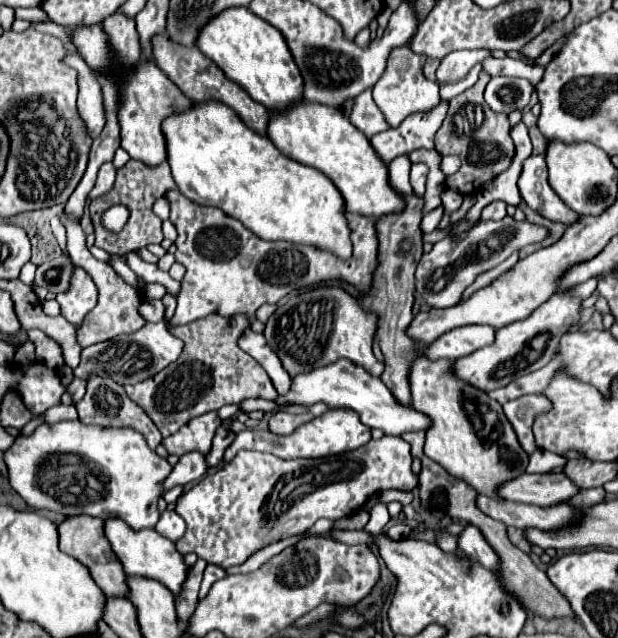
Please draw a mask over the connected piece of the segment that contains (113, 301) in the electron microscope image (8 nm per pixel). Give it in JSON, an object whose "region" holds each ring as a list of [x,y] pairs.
{"region":[[[61,215],[61,221],[63,221],[65,229],[67,229],[67,237],[69,237],[67,239],[67,251],[69,251],[71,259],[73,259],[73,263],[79,265],[79,267],[83,267],[91,275],[91,279],[95,281],[95,285],[99,289],[99,301],[97,301],[97,305],[93,307],[91,313],[87,313],[87,319],[83,319],[83,327],[77,327],[77,331],[75,331],[77,333],[77,343],[81,347],[89,347],[89,345],[95,345],[95,343],[101,343],[101,341],[109,341],[115,335],[135,333],[139,327],[143,327],[147,323],[141,317],[141,313],[139,313],[139,307],[143,303],[141,293],[135,287],[127,285],[115,273],[115,269],[109,263],[103,263],[103,261],[95,259],[89,253],[89,249],[85,245],[85,233],[83,233],[83,229],[81,229],[81,225],[77,221],[73,223],[73,221],[65,219],[65,215]]]}

